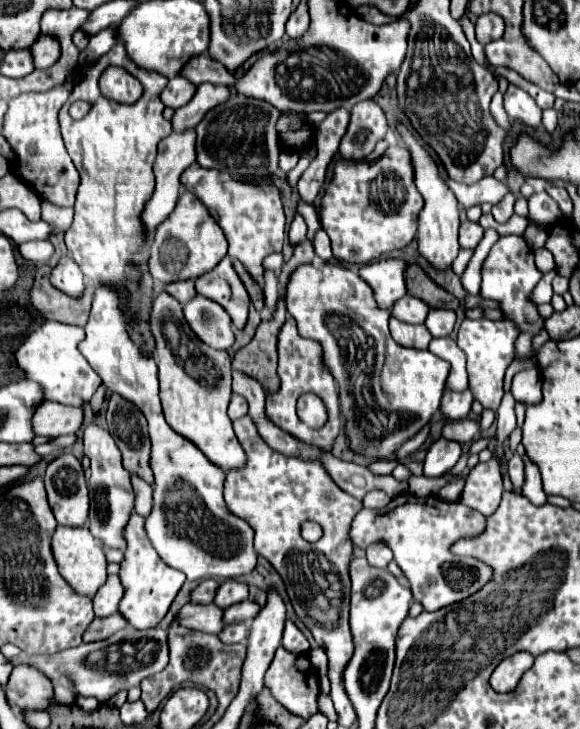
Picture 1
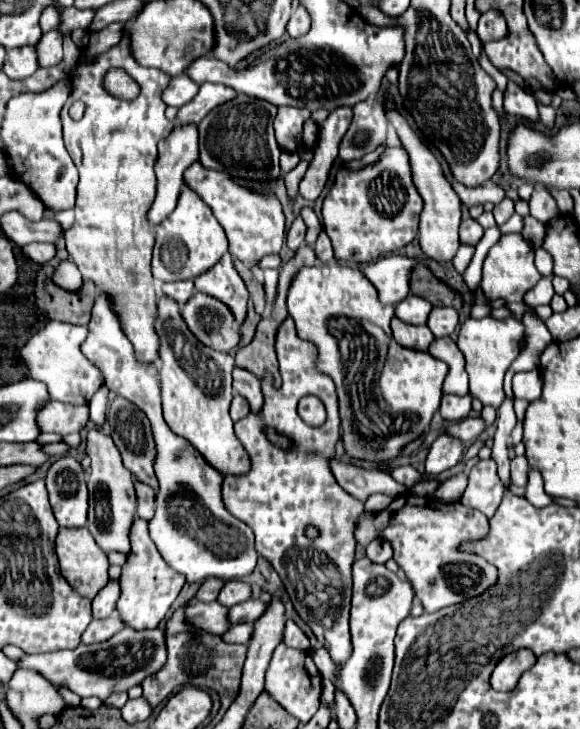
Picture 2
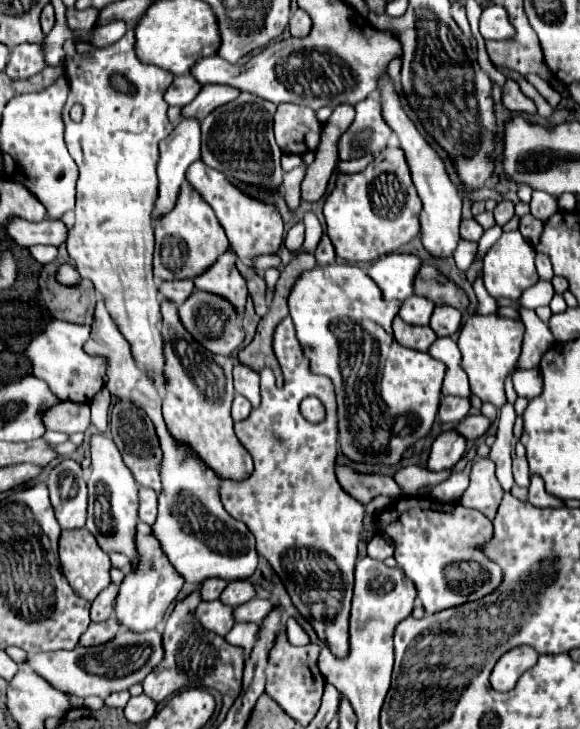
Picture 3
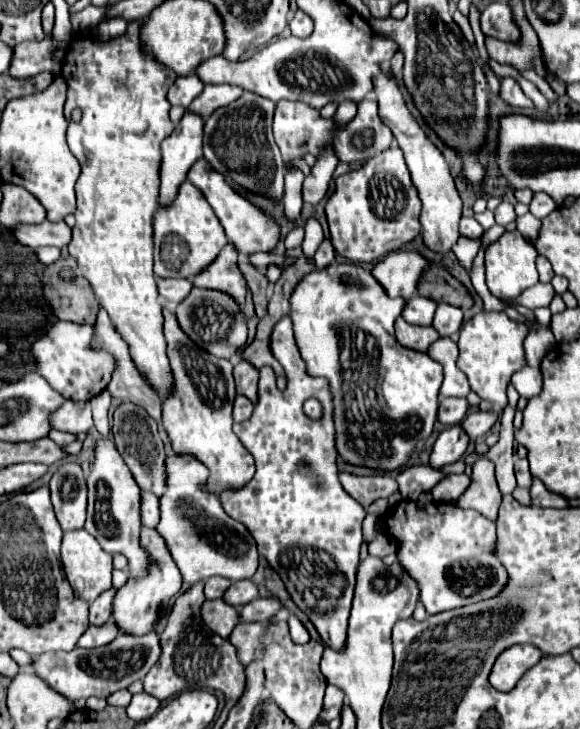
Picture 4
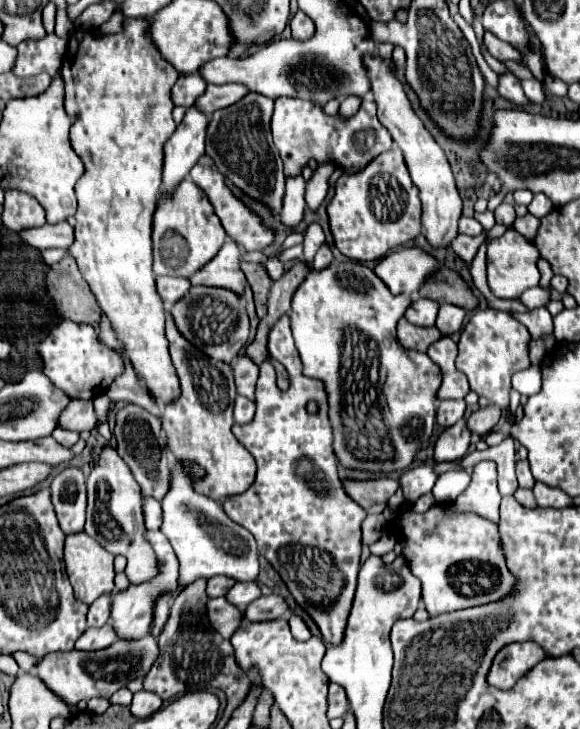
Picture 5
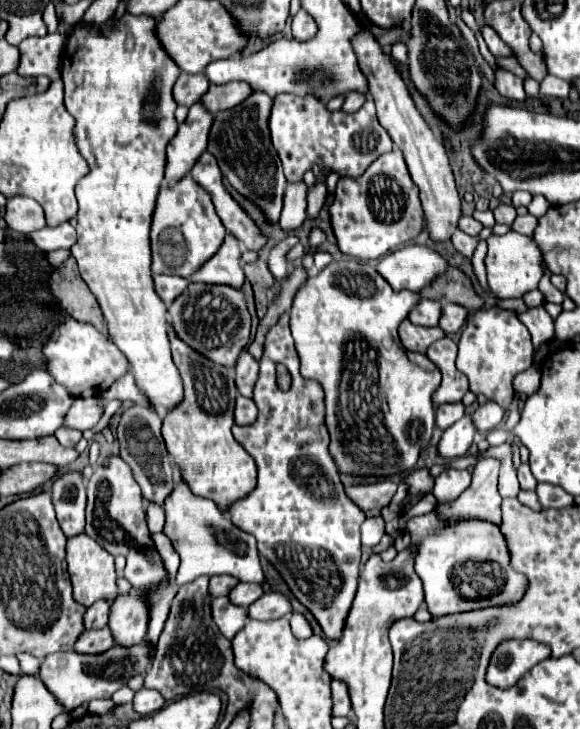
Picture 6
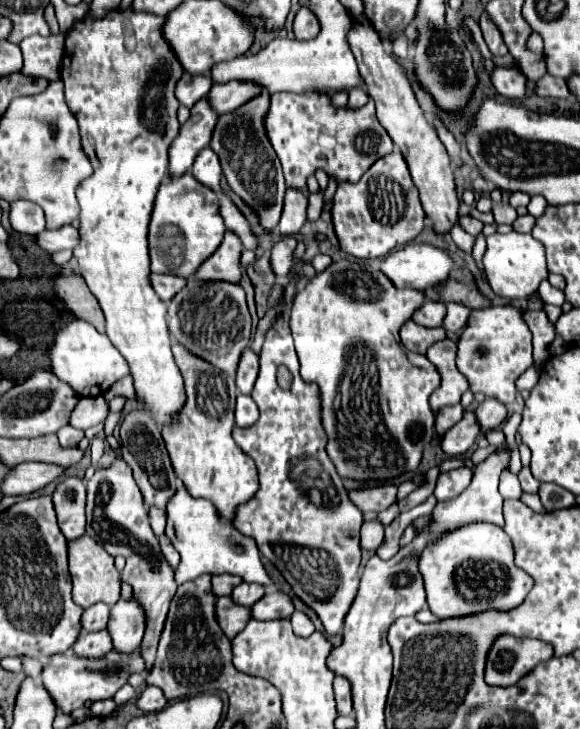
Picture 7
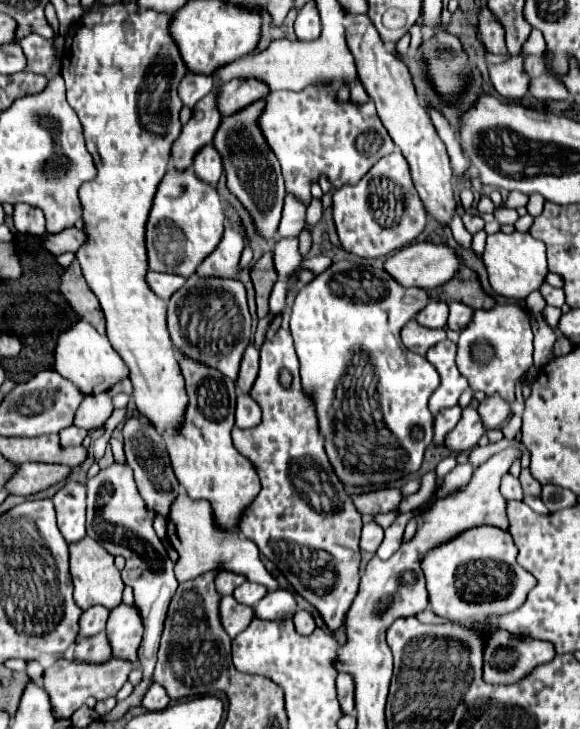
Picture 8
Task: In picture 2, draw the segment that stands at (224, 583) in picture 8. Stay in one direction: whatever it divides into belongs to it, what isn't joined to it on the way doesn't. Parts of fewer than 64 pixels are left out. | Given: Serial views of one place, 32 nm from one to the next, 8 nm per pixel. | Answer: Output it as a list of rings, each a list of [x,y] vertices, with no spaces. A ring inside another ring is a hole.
[[[216,578],[205,580],[196,592],[197,600],[205,603],[214,602],[223,585],[223,581]]]

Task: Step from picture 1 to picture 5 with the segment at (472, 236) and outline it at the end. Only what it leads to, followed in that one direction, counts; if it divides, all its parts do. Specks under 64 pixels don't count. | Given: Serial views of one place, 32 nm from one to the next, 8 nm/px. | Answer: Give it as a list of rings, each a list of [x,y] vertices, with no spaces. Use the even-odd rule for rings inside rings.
[[[466,216],[460,218],[460,234],[466,234],[466,236],[480,236],[482,230],[484,230],[484,228],[480,226],[478,220],[466,218]]]

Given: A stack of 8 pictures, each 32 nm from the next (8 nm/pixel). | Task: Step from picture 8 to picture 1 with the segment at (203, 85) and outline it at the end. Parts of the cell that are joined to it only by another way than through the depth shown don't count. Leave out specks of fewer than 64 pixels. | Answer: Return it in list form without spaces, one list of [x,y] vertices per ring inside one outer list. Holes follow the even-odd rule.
[[[174,76],[168,80],[166,88],[162,90],[162,104],[168,106],[168,108],[180,108],[184,106],[196,92],[196,86],[188,80],[184,80],[182,76]]]

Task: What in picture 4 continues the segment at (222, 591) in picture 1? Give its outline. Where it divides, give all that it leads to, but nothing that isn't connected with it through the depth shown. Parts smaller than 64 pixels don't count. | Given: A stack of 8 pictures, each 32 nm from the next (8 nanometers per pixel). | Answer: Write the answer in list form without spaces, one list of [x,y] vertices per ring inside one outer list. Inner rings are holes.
[[[240,580],[240,582],[232,582],[222,598],[224,598],[226,604],[232,604],[234,608],[240,608],[240,606],[248,604],[250,600],[258,598],[258,590],[256,590],[252,580]]]

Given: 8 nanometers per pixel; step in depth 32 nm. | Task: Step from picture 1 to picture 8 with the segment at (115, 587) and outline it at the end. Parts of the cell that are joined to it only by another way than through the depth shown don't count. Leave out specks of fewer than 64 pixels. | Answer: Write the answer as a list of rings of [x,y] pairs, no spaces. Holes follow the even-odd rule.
[[[100,604],[84,610],[84,614],[80,616],[80,636],[92,636],[92,634],[102,632],[106,628],[108,614],[110,610]]]

